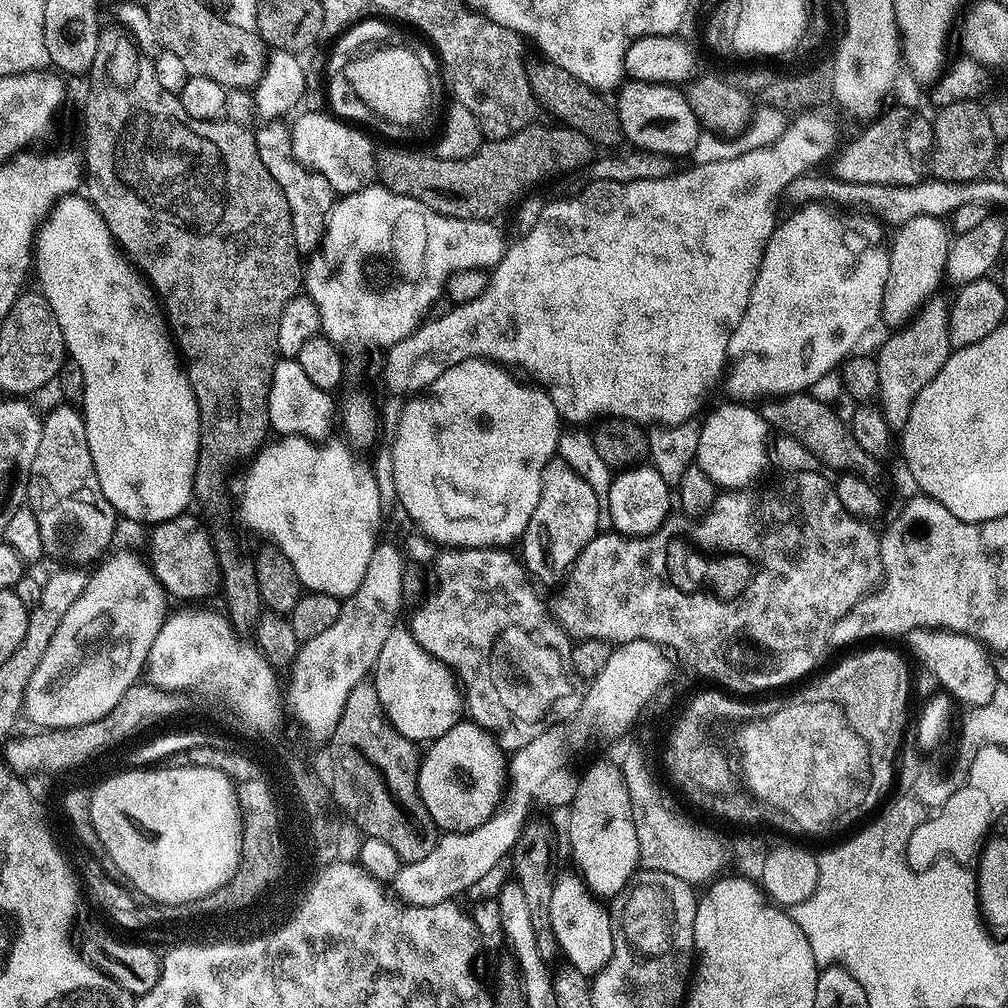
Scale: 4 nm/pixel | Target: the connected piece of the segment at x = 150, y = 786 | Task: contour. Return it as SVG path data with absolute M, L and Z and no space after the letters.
M188 765L188 766L178 766L177 768L169 768L167 766L143 766L141 768L133 768L129 771L120 771L116 775L112 775L108 780L102 781L96 786L99 789L99 792L96 792L95 803L92 806L93 819L92 823L94 830L97 831L98 838L101 839L101 846L103 848L103 855L108 855L112 859L112 864L141 892L144 896L149 896L152 900L157 900L160 906L165 906L167 904L180 904L180 903L190 903L194 900L201 900L204 896L209 896L214 890L218 890L222 885L226 884L227 881L231 878L232 875L236 873L236 869L239 868L241 863L241 852L242 852L242 826L240 825L240 811L238 810L238 800L236 798L236 787L234 781L231 777L227 776L226 773L223 773L222 770L216 770L212 768L207 768L206 766L198 765Z

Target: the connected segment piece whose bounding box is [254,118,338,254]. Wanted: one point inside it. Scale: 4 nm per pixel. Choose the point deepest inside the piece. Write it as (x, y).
(310, 197)

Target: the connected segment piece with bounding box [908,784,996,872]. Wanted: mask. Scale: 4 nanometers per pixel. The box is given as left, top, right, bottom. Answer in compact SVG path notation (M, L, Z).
M969 784L962 785L941 805L933 821L916 832L915 839L909 844L910 868L919 872L928 870L944 856L951 856L960 864L973 865L979 859L991 833L989 830L994 812L995 805L982 790L974 789Z

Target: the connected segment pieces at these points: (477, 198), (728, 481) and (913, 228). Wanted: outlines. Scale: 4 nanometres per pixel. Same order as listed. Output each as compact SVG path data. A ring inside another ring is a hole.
M540 123L527 124L522 130L501 140L488 140L481 143L480 149L473 156L461 160L443 160L431 151L415 152L412 148L404 148L408 146L381 147L378 152L379 183L391 192L414 198L430 206L434 211L441 212L444 216L453 216L463 220L488 220L495 212L506 207L512 199L515 201L521 193L528 190L523 190L523 188L528 188L531 184L554 175L555 172L570 172L574 168L590 163L592 159L593 161L597 159L598 146L586 134L567 126L557 126L555 123L552 123L553 125Z
M744 402L720 404L703 417L698 434L696 463L710 474L721 489L742 490L756 480L770 464L770 427L763 415ZM705 419L705 420L704 420Z
M920 215L899 225L895 231L897 234L890 242L891 272L883 289L881 312L881 321L890 325L890 328L903 327L909 322L921 305L937 293L937 287L944 280L951 239L949 229L946 230L943 224L939 217Z

